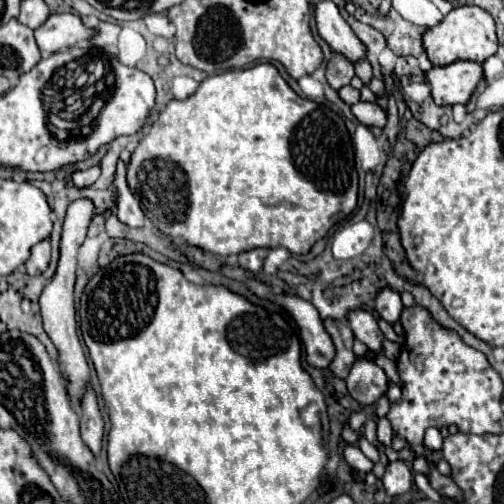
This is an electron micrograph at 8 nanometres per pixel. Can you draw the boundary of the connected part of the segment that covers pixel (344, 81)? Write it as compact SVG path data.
M334 53L326 67L326 79L328 79L330 87L340 89L340 87L348 85L352 77L354 77L354 65L348 63L348 59L344 59L344 55Z

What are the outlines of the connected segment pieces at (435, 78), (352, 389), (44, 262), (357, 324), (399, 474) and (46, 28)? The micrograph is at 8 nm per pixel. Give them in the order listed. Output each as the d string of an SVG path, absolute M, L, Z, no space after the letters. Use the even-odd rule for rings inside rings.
M456 61L446 67L432 67L426 73L432 97L438 105L468 103L482 77L482 65L476 61Z
M358 357L346 379L348 393L360 405L372 405L388 391L388 377L382 367L366 357Z
M44 239L32 247L32 255L26 261L26 273L28 275L40 275L48 269L48 263L50 263L50 241Z
M352 309L348 313L348 325L354 331L356 339L366 343L372 353L378 353L382 349L384 335L382 335L382 331L380 331L380 327L378 327L378 323L376 323L376 319L374 319L374 315L370 311Z
M390 461L386 465L386 473L382 477L382 483L386 487L388 495L402 495L410 489L412 485L412 471L404 461Z
M74 13L50 15L46 23L34 29L34 37L40 51L48 51L48 53L80 45L92 35L94 35L94 29L86 27L82 19Z

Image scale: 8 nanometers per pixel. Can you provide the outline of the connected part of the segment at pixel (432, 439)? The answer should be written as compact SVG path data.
M429 427L425 431L424 445L430 449L430 451L440 451L443 445L443 437L437 428Z

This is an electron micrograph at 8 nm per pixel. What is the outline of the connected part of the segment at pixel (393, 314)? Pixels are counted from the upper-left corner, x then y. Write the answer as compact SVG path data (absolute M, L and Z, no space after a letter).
M384 287L376 293L376 301L374 301L374 309L378 311L378 315L382 319L386 319L388 323L396 323L400 319L400 311L402 301L400 301L400 293L392 287Z

